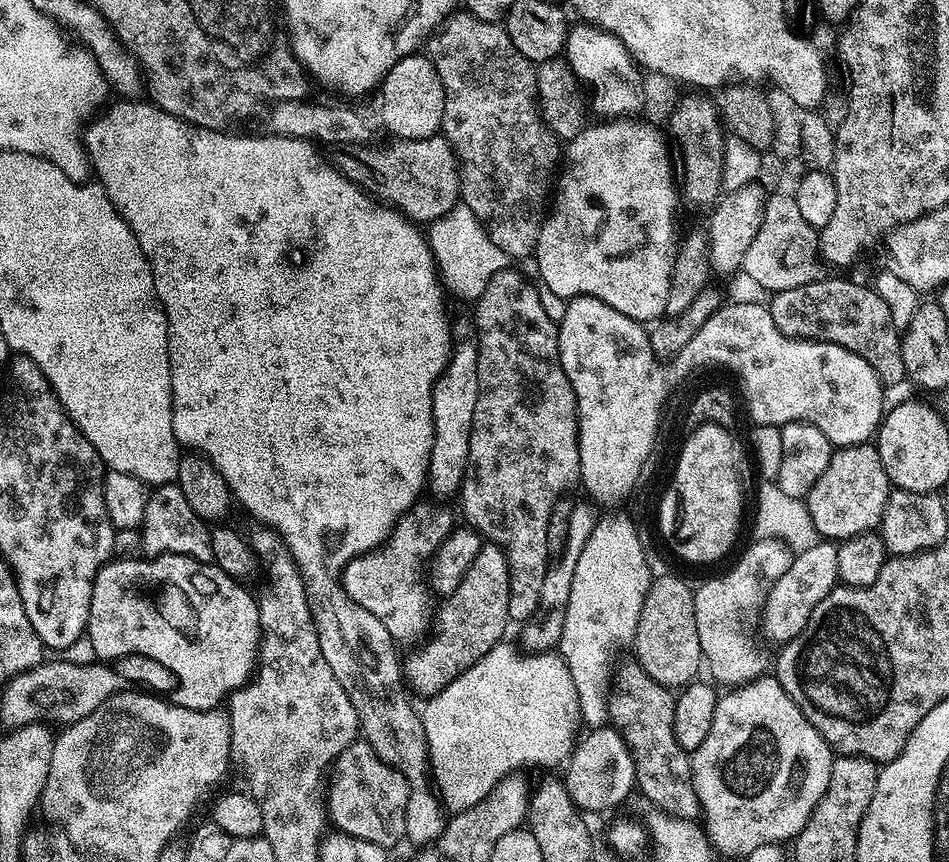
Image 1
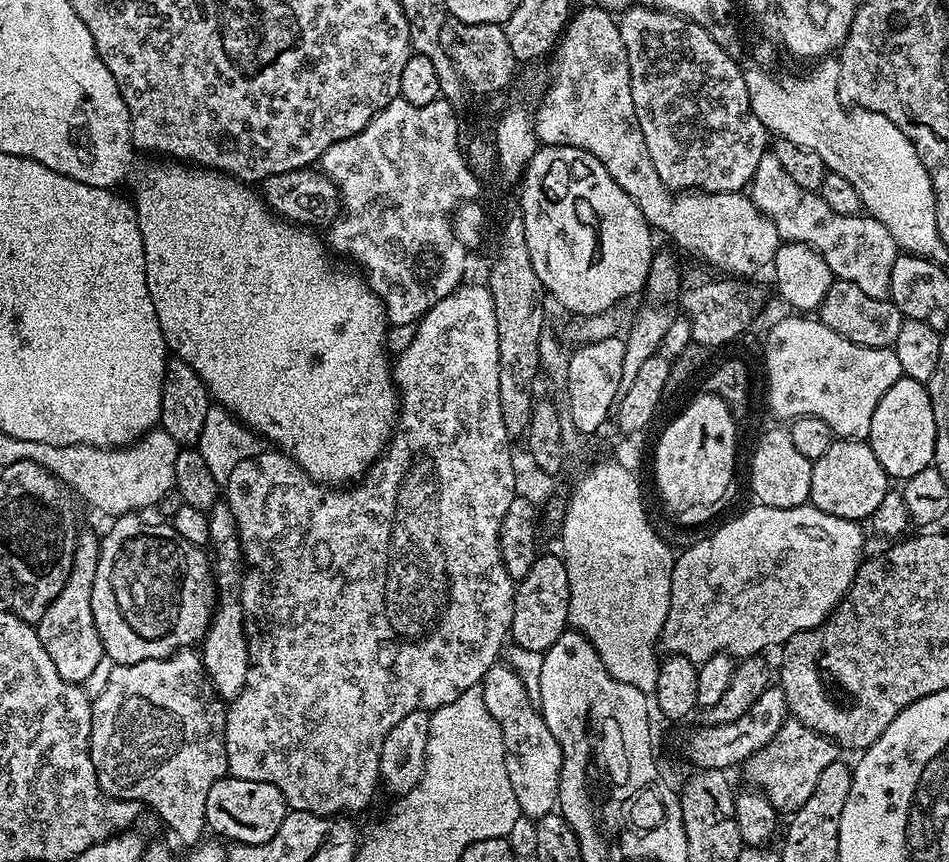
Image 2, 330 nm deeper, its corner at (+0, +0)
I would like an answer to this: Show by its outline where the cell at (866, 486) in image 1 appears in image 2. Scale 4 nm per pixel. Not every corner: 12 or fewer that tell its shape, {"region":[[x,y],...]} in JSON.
{"region":[[833,439],[812,461],[808,499],[867,521],[890,478],[874,450]]}

